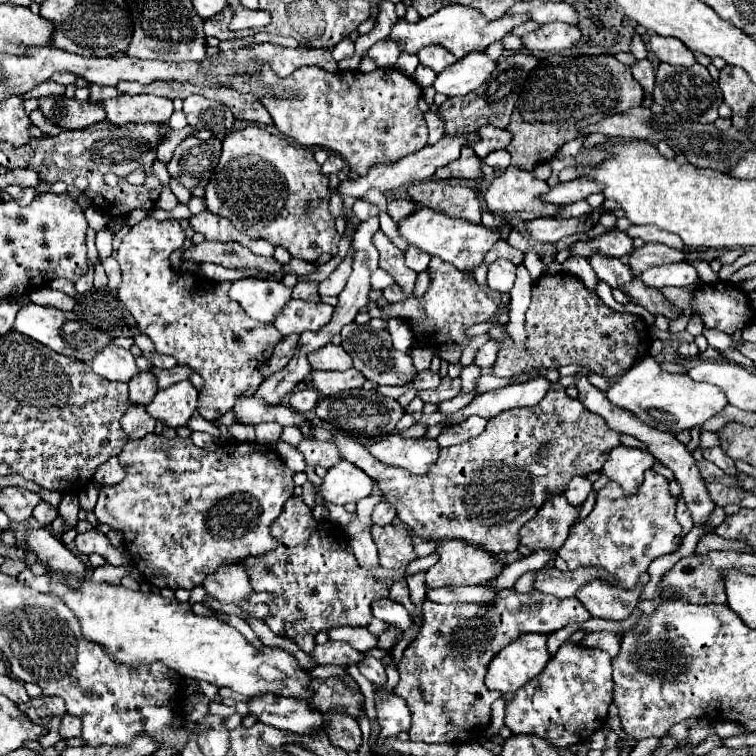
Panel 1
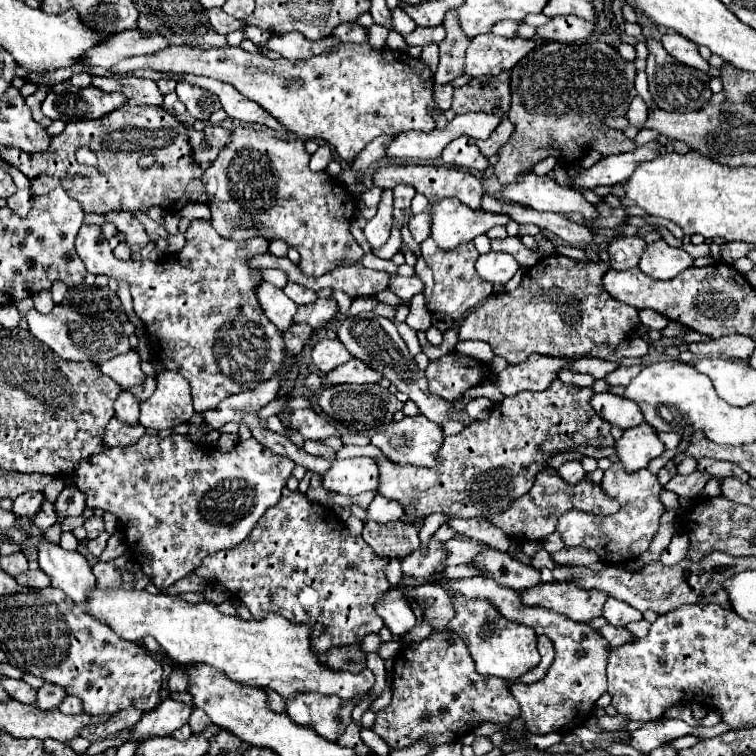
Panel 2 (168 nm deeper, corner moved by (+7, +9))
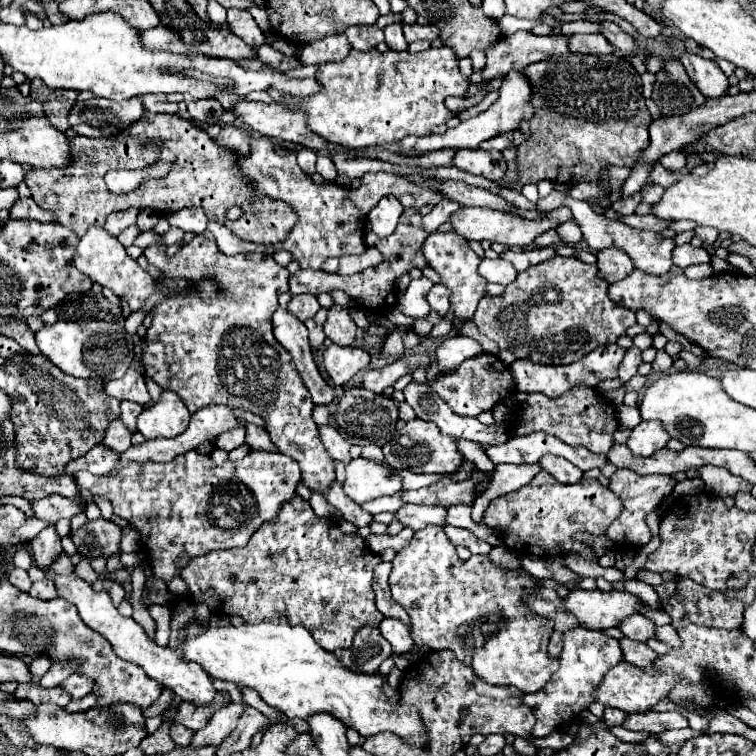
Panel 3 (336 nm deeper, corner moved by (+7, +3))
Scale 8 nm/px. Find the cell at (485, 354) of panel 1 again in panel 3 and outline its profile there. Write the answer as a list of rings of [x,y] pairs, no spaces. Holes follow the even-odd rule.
[[[448,337],[442,341],[442,345],[436,349],[436,363],[440,373],[452,373],[454,369],[460,367],[462,361],[476,357],[482,353],[482,347],[476,339],[472,337]]]

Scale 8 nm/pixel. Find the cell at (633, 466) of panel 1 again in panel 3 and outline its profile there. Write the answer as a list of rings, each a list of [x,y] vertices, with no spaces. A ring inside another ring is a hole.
[[[642,421],[640,425],[636,425],[632,429],[632,435],[630,435],[626,445],[630,447],[632,453],[636,453],[640,457],[648,457],[648,455],[656,453],[658,449],[666,447],[670,439],[672,437],[666,433],[662,423],[658,423],[658,421]]]

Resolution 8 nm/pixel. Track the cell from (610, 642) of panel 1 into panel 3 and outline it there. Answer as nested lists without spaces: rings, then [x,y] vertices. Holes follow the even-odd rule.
[[[624,637],[620,641],[622,645],[622,651],[624,651],[624,659],[636,667],[650,667],[650,663],[658,657],[646,643],[640,643],[640,641],[632,641],[628,637]]]

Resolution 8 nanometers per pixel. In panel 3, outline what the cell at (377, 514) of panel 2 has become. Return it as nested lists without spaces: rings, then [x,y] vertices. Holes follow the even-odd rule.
[[[404,505],[400,511],[396,511],[396,519],[402,521],[406,527],[418,531],[426,525],[444,525],[446,521],[446,509],[438,505]]]

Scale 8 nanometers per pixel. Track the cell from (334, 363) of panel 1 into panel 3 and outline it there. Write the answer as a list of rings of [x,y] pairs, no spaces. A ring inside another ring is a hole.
[[[330,345],[324,351],[324,367],[332,377],[334,385],[350,383],[354,373],[366,369],[368,363],[370,363],[370,353],[362,347]]]

